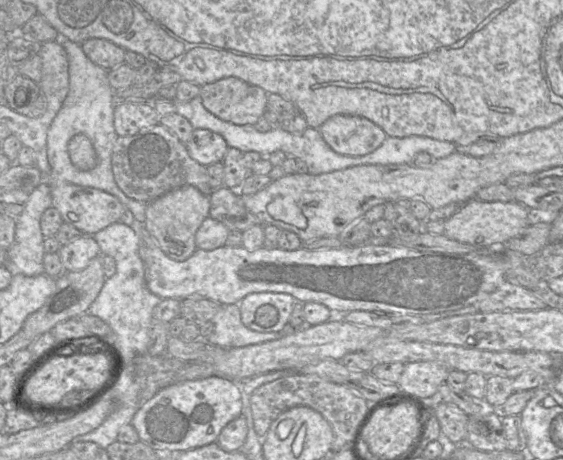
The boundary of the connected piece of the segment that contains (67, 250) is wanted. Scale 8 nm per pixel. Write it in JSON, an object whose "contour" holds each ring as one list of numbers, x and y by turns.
{"contour":[[82,235,71,240,61,246,58,254,63,265,63,272,83,270,92,259,102,256,92,235]]}

